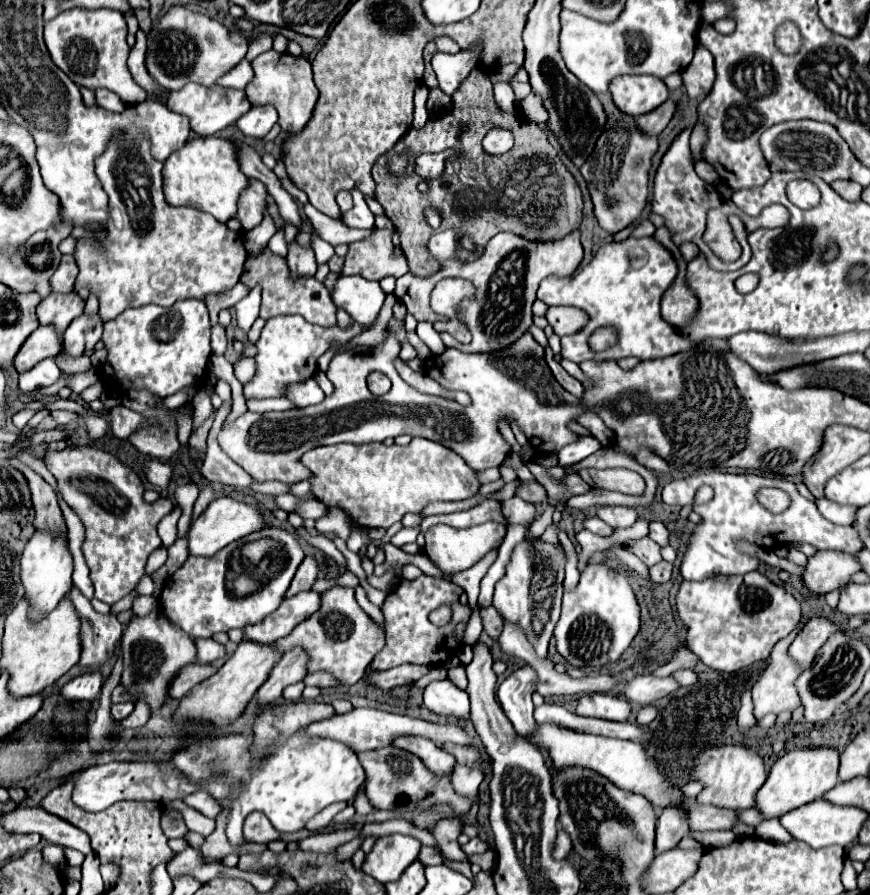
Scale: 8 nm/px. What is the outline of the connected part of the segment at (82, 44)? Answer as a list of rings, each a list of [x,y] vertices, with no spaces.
[[[70,8],[60,12],[44,26],[44,42],[54,64],[76,84],[90,90],[108,88],[118,94],[126,104],[138,104],[148,98],[146,90],[134,82],[128,70],[128,44],[126,44],[124,14],[110,8]]]

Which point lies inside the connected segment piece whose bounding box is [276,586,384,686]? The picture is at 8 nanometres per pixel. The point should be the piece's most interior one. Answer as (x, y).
(337, 638)

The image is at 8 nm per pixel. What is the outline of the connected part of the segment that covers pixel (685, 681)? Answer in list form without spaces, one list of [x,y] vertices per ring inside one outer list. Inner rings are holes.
[[[690,669],[678,670],[672,674],[672,677],[674,677],[681,686],[691,686],[698,682],[698,674]]]

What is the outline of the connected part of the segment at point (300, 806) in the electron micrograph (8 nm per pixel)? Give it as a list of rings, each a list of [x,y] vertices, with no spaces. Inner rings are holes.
[[[304,728],[294,732],[290,738],[284,738],[282,744],[270,746],[266,750],[266,756],[258,762],[252,760],[252,746],[252,734],[186,734],[182,736],[182,746],[174,750],[168,760],[172,768],[184,774],[198,790],[208,792],[222,806],[222,812],[226,812],[226,836],[233,846],[241,846],[244,842],[242,836],[234,836],[234,830],[242,830],[244,818],[254,810],[264,812],[278,832],[298,832],[304,830],[306,822],[326,806],[334,802],[350,802],[366,780],[364,768],[346,744],[308,736]]]

